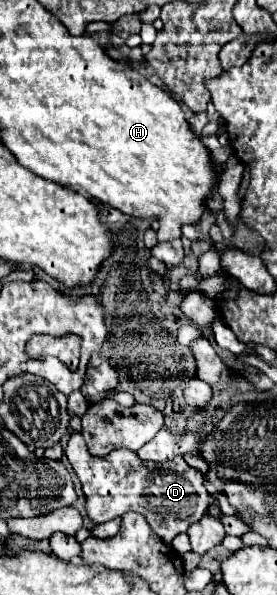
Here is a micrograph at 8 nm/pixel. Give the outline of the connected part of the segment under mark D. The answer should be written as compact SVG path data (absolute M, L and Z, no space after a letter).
M78 432L70 434L64 454L82 484L86 514L94 524L104 524L130 510L138 510L148 518L160 540L170 546L174 536L186 532L194 522L198 522L210 506L210 494L204 488L202 472L190 468L184 458L158 464L142 462L136 452L124 448L114 450L104 458L96 458L88 452L86 442Z

